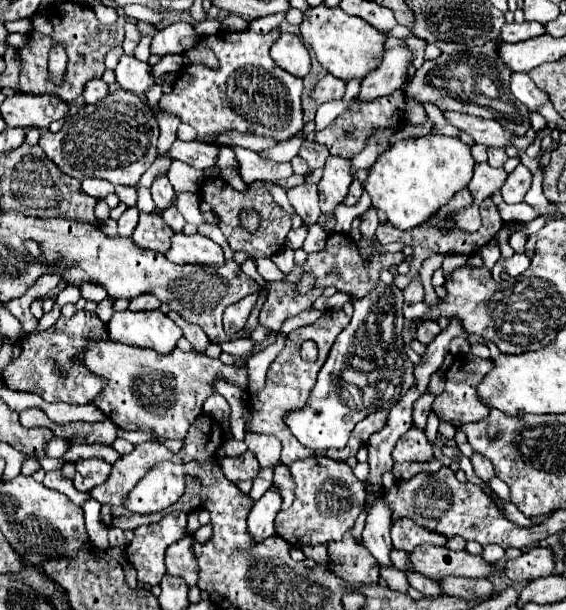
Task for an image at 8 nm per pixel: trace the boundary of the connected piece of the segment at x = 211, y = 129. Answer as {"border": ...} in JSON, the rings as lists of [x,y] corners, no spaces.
{"border":[[[276,28],[268,34],[256,34],[252,30],[242,30],[242,32],[222,30],[218,34],[204,38],[206,46],[212,48],[212,52],[216,52],[216,56],[220,60],[220,68],[214,72],[214,70],[208,70],[206,66],[196,66],[196,64],[184,66],[180,70],[182,76],[178,76],[172,94],[164,94],[160,100],[160,106],[168,108],[170,112],[176,112],[182,122],[190,124],[198,132],[196,140],[208,142],[208,144],[212,144],[216,136],[230,132],[230,130],[256,134],[256,136],[268,136],[268,138],[274,138],[276,142],[286,142],[290,138],[296,138],[304,126],[304,122],[302,122],[302,88],[304,88],[304,84],[300,78],[278,68],[276,62],[270,58],[270,46],[276,42],[276,38],[280,34],[282,34],[280,28]]]}

